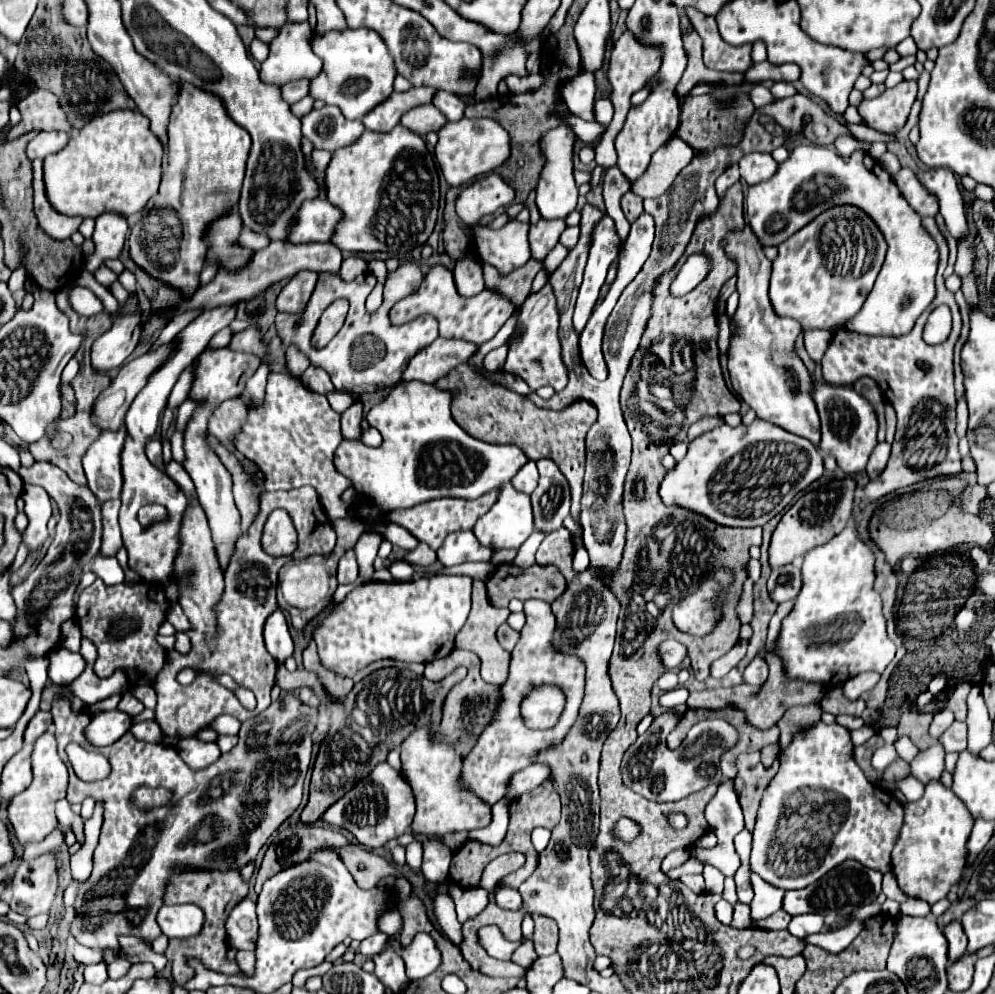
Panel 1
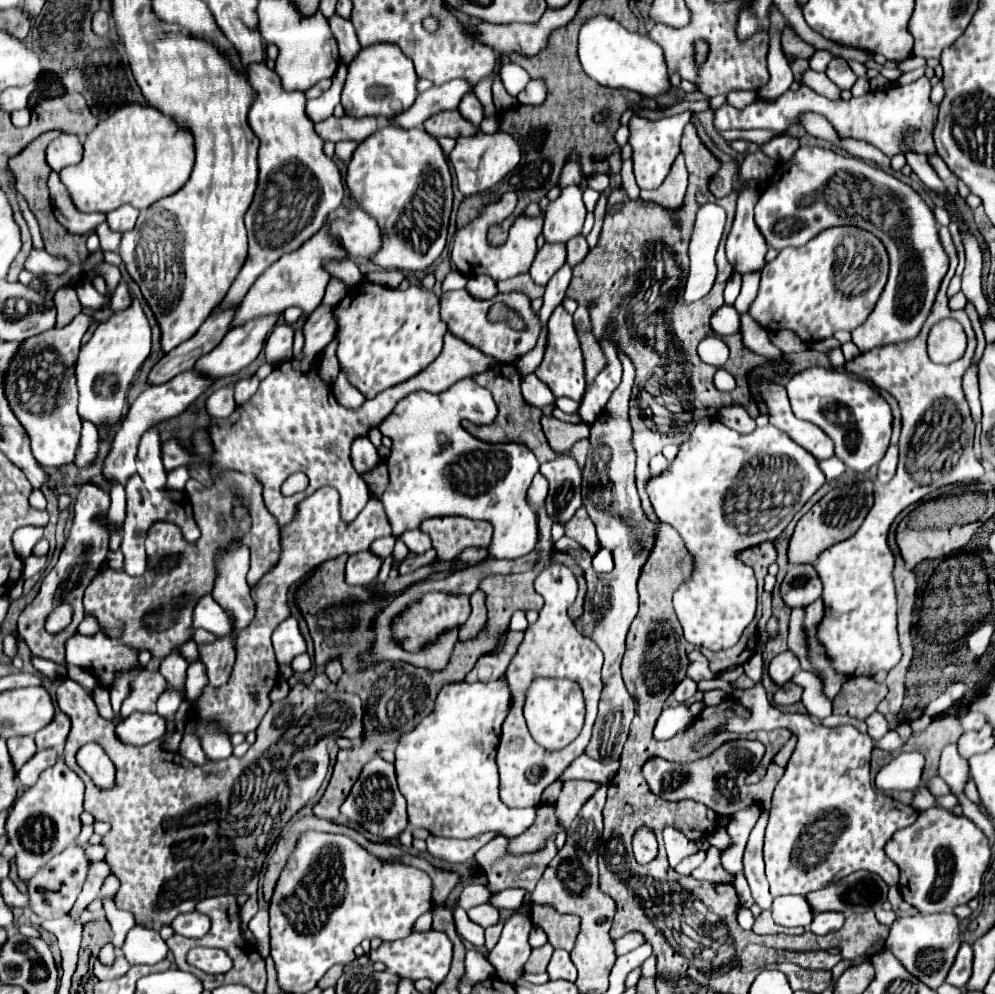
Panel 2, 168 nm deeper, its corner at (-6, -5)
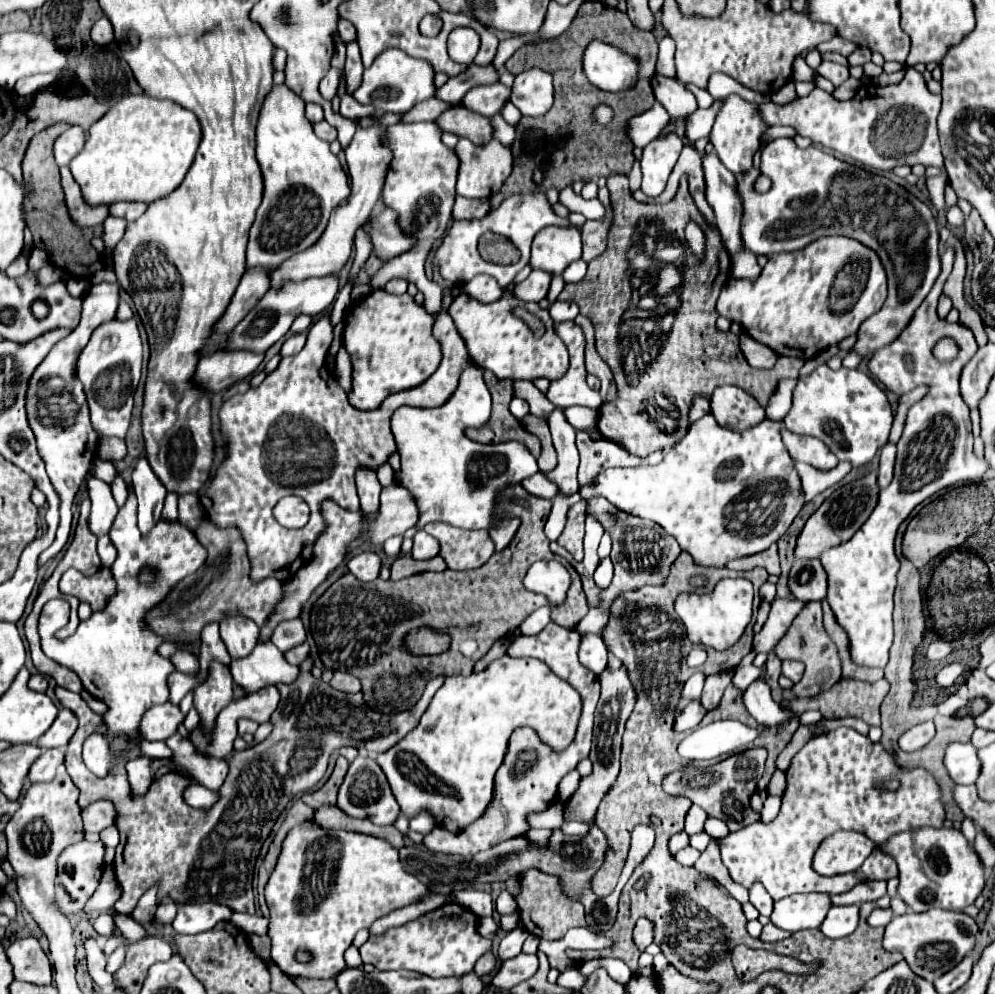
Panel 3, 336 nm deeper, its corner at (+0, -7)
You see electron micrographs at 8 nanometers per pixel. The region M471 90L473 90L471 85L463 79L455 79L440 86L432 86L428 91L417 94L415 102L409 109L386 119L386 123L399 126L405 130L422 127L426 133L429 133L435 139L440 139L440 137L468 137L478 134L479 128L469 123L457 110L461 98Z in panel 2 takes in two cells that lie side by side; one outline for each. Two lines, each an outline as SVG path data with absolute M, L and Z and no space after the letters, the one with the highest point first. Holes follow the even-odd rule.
M455 79L440 86L432 86L428 91L417 94L409 109L386 119L386 123L409 130L422 127L427 118L440 111L457 110L461 98L473 90L467 80Z
M459 110L440 111L436 115L431 115L431 118L427 118L423 123L422 129L435 139L468 137L478 134L479 130L479 128L474 127L474 124L463 118Z

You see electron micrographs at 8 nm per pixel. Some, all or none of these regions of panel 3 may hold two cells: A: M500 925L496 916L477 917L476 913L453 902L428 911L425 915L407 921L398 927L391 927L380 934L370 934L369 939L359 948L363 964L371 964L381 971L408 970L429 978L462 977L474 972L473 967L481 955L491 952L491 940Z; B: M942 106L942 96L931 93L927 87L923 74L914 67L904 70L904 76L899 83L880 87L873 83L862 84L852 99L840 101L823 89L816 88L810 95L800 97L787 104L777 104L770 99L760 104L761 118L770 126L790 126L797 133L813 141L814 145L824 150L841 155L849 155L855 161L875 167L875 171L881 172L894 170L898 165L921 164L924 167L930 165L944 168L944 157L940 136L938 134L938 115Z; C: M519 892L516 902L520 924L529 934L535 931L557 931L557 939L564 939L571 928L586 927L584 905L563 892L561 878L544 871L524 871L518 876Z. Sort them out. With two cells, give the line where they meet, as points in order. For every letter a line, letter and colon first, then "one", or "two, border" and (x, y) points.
A: two, border (479, 918), (476, 921), (476, 930), (490, 940)
B: one
C: one

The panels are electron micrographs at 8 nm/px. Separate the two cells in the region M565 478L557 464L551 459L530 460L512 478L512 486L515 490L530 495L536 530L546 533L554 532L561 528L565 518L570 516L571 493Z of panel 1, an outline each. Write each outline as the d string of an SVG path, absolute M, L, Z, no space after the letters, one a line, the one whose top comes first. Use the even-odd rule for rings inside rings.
M551 459L536 461L538 486L531 493L534 526L546 533L554 532L570 516L571 493L569 483L557 464Z
M530 460L521 470L512 478L512 486L515 490L523 494L531 495L538 486L539 473L537 471L536 461Z

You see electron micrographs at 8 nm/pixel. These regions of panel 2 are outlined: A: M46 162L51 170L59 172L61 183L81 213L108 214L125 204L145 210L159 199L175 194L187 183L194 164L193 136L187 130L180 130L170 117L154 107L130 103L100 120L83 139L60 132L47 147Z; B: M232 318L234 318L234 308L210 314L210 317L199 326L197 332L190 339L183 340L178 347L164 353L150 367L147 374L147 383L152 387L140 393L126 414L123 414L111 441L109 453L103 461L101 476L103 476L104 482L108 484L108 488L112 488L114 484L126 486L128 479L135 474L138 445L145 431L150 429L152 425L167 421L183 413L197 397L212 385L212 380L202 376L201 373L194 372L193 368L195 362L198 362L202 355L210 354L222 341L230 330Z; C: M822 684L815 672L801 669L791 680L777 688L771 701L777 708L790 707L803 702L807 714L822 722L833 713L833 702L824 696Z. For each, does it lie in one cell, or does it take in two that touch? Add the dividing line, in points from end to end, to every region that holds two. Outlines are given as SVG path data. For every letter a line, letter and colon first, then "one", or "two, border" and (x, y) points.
A: two, border (83, 139), (81, 142), (83, 150), (80, 159), (74, 164), (63, 166), (58, 171)
B: two, border (192, 369), (179, 372), (166, 382), (152, 385)
C: two, border (790, 680), (799, 684), (803, 689), (800, 695), (801, 701)

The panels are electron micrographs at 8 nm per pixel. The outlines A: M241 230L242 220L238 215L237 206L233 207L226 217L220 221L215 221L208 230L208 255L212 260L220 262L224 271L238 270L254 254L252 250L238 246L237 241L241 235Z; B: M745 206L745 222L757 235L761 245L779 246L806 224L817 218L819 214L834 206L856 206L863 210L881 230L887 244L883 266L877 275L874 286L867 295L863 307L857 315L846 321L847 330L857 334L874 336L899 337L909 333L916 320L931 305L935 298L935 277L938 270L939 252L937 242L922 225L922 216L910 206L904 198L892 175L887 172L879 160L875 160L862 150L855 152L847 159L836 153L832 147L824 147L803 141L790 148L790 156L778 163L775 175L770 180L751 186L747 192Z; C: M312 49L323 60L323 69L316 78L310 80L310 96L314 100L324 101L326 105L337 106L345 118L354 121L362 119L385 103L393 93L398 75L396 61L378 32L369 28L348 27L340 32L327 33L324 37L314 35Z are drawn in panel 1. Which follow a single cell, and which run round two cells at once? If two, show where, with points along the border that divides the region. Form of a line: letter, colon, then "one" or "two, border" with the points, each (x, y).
A: one
B: one
C: one

